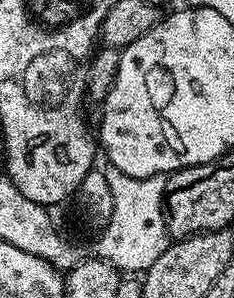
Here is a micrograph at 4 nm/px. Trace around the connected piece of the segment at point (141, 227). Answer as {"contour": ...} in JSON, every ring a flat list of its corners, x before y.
{"contour":[[108,166,104,175,111,188,112,211,111,219,100,230,96,254,120,272,143,273,159,259,169,244,164,215,166,176,129,176,113,166]]}

